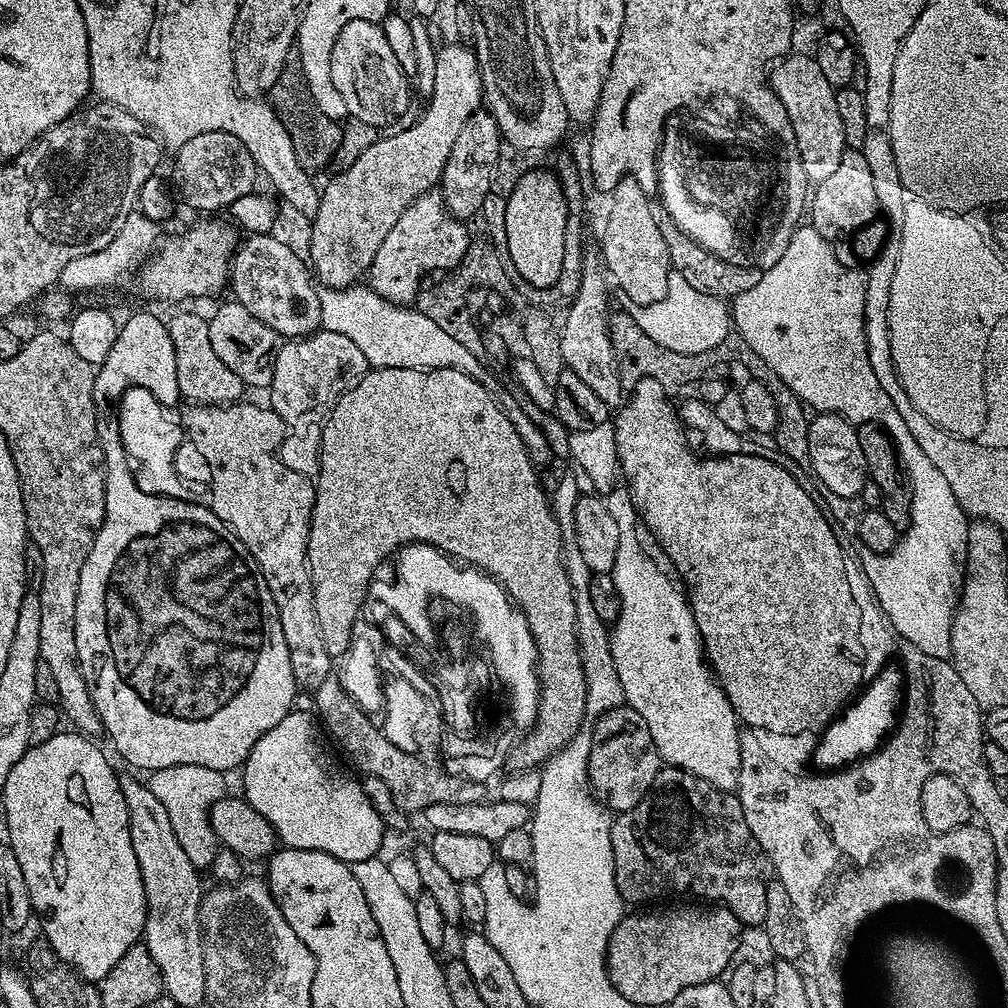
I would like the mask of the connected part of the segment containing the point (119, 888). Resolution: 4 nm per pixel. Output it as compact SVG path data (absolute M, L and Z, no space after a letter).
M61 730L46 738L46 742L31 745L22 754L22 758L14 762L10 775L6 777L2 796L4 796L4 820L8 823L6 840L11 844L19 864L22 865L22 874L26 877L26 890L30 890L32 911L38 920L40 916L40 924L44 927L43 939L52 947L54 954L58 954L58 958L70 965L80 977L99 982L106 978L106 974L110 974L110 970L114 970L114 962L118 962L118 958L122 958L122 954L126 954L126 950L130 950L130 946L134 946L143 937L148 907L138 858L134 858L134 846L130 842L128 807L120 789L120 776L112 769L111 762L104 757L103 750L92 740L95 739L75 730Z

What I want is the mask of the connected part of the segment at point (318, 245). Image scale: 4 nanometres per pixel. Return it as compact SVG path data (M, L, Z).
M455 43L446 45L444 49L441 47L436 53L434 90L427 97L428 109L421 114L420 121L385 140L374 141L369 148L367 145L351 166L337 171L337 176L328 185L323 185L320 205L315 216L311 217L310 235L306 240L306 256L310 261L311 271L323 287L348 288L367 273L368 267L374 262L374 254L378 254L378 246L382 246L382 241L386 239L386 234L390 234L394 222L402 218L402 210L416 204L421 194L431 192L439 185L446 158L450 158L450 149L458 139L462 126L466 126L466 118L481 111L484 88L480 84L480 67L476 61L476 53L467 43Z

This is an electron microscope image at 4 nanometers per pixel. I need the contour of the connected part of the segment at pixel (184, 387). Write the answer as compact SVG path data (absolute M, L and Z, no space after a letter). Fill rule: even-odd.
M176 312L167 317L168 333L174 342L174 362L178 365L178 390L188 404L235 404L246 392L246 386L210 343L208 321L196 312Z

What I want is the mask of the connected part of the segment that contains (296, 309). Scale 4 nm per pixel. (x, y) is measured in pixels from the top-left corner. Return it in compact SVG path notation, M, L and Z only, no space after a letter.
M275 234L245 235L230 261L230 292L232 288L235 303L246 306L258 322L266 322L281 338L303 338L321 331L320 294L305 257L291 246Z

